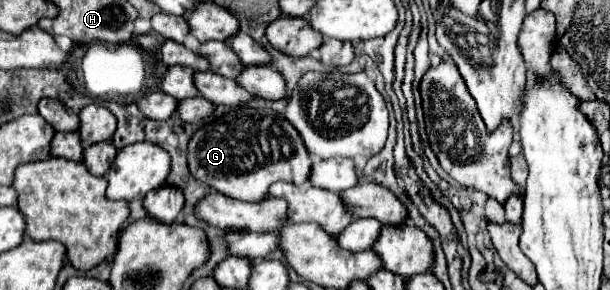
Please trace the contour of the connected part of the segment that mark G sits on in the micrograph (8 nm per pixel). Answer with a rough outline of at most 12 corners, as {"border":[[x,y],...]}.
{"border":[[236,107],[188,141],[192,177],[248,203],[306,183],[298,131]]}

